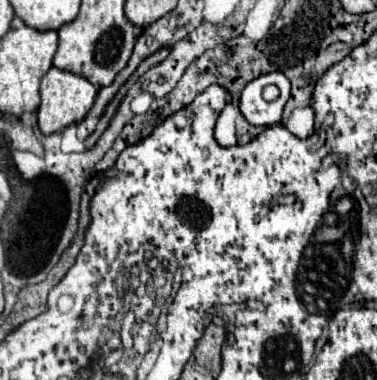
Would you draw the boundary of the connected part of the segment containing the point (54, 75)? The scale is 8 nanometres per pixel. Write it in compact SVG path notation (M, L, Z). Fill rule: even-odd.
M50 67L48 73L42 77L42 85L40 85L40 95L42 95L42 103L38 109L40 131L44 135L50 135L50 133L66 129L68 125L72 125L76 121L82 121L86 117L86 113L90 111L96 93L98 93L96 85L92 85L82 75L76 75L72 71L64 71L58 67Z

